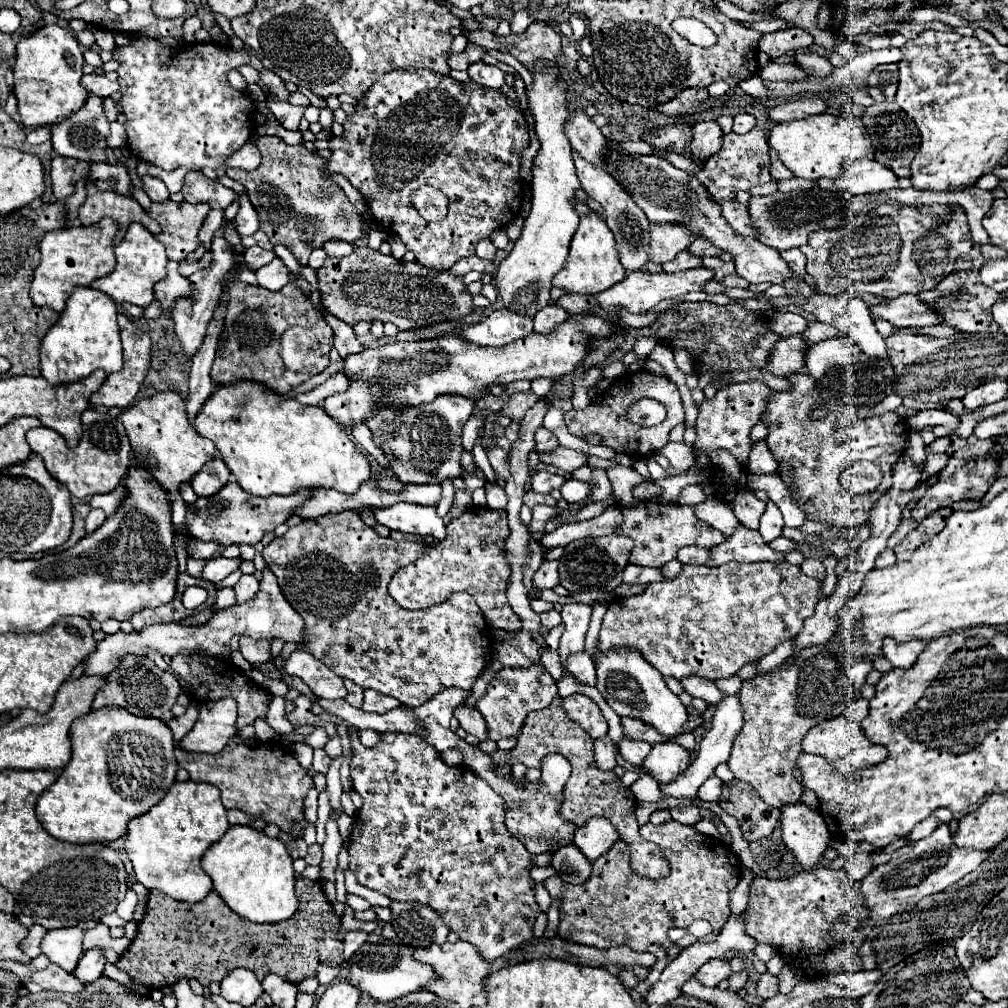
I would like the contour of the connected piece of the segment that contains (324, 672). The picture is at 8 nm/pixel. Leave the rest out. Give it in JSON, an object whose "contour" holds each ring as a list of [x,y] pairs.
{"contour":[[[297,648],[289,656],[289,660],[285,662],[285,672],[299,676],[317,694],[317,698],[335,700],[347,696],[343,678],[333,674],[321,660],[317,660],[303,648]]]}

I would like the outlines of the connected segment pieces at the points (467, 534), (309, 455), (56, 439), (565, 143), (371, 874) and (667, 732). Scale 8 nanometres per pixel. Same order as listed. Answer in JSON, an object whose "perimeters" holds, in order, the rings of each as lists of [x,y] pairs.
{"perimeters":[[[[473,506],[459,518],[447,524],[447,536],[443,542],[431,546],[421,558],[409,566],[403,566],[389,584],[391,598],[407,608],[421,610],[449,598],[451,592],[469,592],[479,604],[483,616],[493,628],[513,630],[519,628],[519,620],[507,602],[507,578],[509,566],[505,564],[505,552],[501,544],[509,534],[505,510],[491,510]]],[[[239,380],[235,384],[217,386],[205,400],[193,426],[203,438],[209,438],[217,446],[237,484],[253,496],[287,496],[301,488],[333,488],[337,492],[353,494],[371,476],[367,458],[321,406],[303,406],[295,398],[287,400],[261,382]]],[[[85,410],[81,416],[81,422],[83,422],[83,436],[75,450],[67,446],[61,434],[45,426],[29,430],[27,442],[35,454],[43,456],[49,474],[61,484],[65,484],[75,498],[107,494],[113,488],[117,488],[117,484],[127,474],[129,464],[131,464],[131,444],[129,444],[127,432],[121,420],[117,420],[115,416],[107,412]]],[[[545,68],[541,76],[537,76],[535,72],[531,74],[533,86],[527,88],[527,98],[529,108],[535,116],[535,132],[541,142],[541,150],[533,166],[531,212],[525,218],[519,240],[513,244],[509,256],[501,260],[495,274],[495,286],[505,308],[509,308],[511,312],[521,312],[523,316],[533,316],[549,304],[551,280],[565,266],[569,256],[569,242],[579,224],[579,216],[573,210],[571,202],[573,192],[579,188],[579,180],[571,158],[571,144],[563,134],[565,116],[569,116],[567,86],[561,84],[561,80],[555,80],[553,68]]],[[[351,728],[351,746],[353,746],[353,760],[351,760],[353,788],[363,798],[363,808],[355,816],[353,832],[349,838],[349,870],[355,874],[357,882],[371,890],[387,894],[391,900],[403,900],[403,902],[411,900],[411,902],[429,904],[443,916],[443,920],[449,924],[453,932],[459,934],[461,940],[469,940],[471,944],[475,944],[477,950],[483,956],[487,956],[487,960],[491,962],[503,954],[509,954],[513,948],[527,944],[527,940],[533,938],[533,924],[539,914],[539,906],[535,902],[535,888],[533,888],[535,882],[527,872],[531,868],[531,854],[519,840],[513,840],[513,836],[505,828],[505,800],[489,784],[485,784],[485,780],[475,776],[469,766],[447,766],[441,760],[439,752],[433,746],[425,744],[421,736],[387,732],[387,734],[381,734],[381,742],[375,748],[365,748],[359,742],[357,728]]],[[[613,648],[607,656],[601,656],[599,650],[597,650],[597,688],[603,694],[603,698],[607,700],[607,704],[621,718],[623,716],[629,716],[629,718],[635,718],[635,720],[643,720],[645,724],[651,724],[659,734],[663,734],[669,740],[673,740],[673,738],[677,738],[677,736],[683,734],[683,726],[689,720],[689,714],[687,714],[685,704],[679,700],[677,694],[673,694],[667,688],[665,678],[635,648],[631,648],[631,650],[629,648]]]]}

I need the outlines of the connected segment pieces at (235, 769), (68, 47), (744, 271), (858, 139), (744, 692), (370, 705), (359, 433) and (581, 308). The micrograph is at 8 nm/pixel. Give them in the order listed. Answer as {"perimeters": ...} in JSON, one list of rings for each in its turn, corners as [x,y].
{"perimeters":[[[[229,744],[219,754],[191,754],[175,748],[175,756],[181,768],[185,768],[195,782],[215,784],[221,790],[225,808],[243,810],[255,818],[277,824],[283,832],[293,832],[293,822],[303,822],[303,800],[313,786],[307,770],[295,760],[291,750],[279,744]]],[[[57,24],[43,26],[31,36],[23,36],[17,44],[15,60],[15,96],[19,104],[21,124],[25,128],[51,126],[67,120],[81,110],[81,104],[87,102],[89,92],[81,88],[81,68],[83,68],[83,50],[79,48],[77,38],[71,30],[65,30]]],[[[607,142],[607,152],[603,160],[605,160],[607,174],[611,174],[617,180],[617,184],[623,186],[623,190],[633,198],[633,202],[647,214],[649,222],[681,224],[681,226],[687,226],[691,232],[705,236],[705,240],[709,240],[713,246],[733,256],[737,274],[749,280],[751,284],[759,284],[759,282],[783,284],[783,280],[791,276],[785,260],[779,256],[775,248],[769,248],[761,244],[759,240],[741,236],[739,232],[729,228],[727,220],[721,216],[721,204],[715,202],[709,196],[707,188],[689,172],[675,168],[665,158],[629,154],[621,148],[613,148],[609,142]]],[[[815,114],[803,120],[781,122],[771,130],[769,146],[777,150],[781,162],[793,172],[793,176],[807,180],[837,178],[841,174],[843,162],[869,156],[869,140],[865,130],[855,120],[833,114]]],[[[829,640],[827,644],[805,648],[795,658],[787,658],[781,666],[745,680],[739,690],[745,724],[727,760],[731,772],[739,780],[749,782],[769,806],[781,808],[801,802],[803,786],[793,776],[795,760],[801,754],[801,740],[821,720],[839,716],[861,696],[861,686],[871,668],[871,656],[841,656],[841,642]]],[[[365,690],[365,702],[363,702],[363,710],[365,712],[377,712],[377,714],[383,714],[383,712],[389,712],[393,708],[397,708],[401,702],[397,702],[397,698],[393,696],[385,696],[377,690]]],[[[363,424],[363,426],[355,426],[355,428],[351,428],[351,434],[353,434],[353,438],[379,462],[379,466],[383,468],[383,470],[391,470],[391,466],[389,466],[389,458],[385,456],[385,452],[381,450],[381,446],[377,446],[375,444],[375,440],[373,440],[373,432]]],[[[563,294],[557,304],[561,304],[561,308],[567,310],[567,314],[577,316],[577,312],[585,312],[585,308],[589,308],[589,300],[593,300],[593,296],[571,296],[571,294]]]]}

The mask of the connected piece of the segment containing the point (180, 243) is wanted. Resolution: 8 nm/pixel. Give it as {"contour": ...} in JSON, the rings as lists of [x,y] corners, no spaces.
{"contour":[[[171,200],[165,204],[153,202],[149,216],[161,224],[161,234],[157,236],[157,240],[165,244],[169,260],[181,262],[199,246],[197,234],[209,210],[211,208],[207,204],[177,204]]]}

